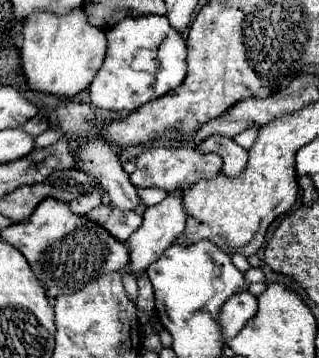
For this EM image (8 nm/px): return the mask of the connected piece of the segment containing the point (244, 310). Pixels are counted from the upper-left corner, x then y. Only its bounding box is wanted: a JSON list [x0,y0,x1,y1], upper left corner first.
[218,292,258,342]

